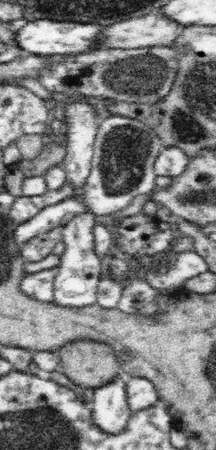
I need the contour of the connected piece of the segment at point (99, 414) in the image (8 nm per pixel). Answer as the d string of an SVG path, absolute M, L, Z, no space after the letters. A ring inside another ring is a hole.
M115 376L111 382L95 388L90 409L93 422L103 432L117 434L119 430L123 430L131 414L123 378Z

